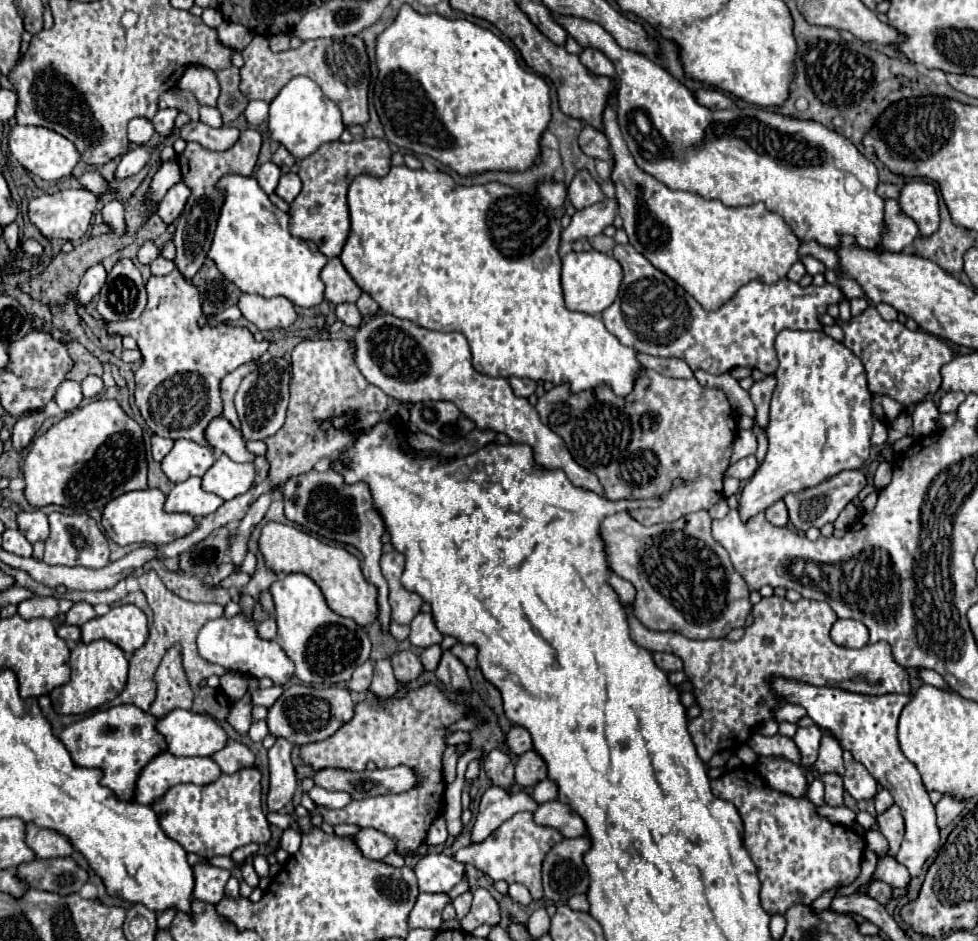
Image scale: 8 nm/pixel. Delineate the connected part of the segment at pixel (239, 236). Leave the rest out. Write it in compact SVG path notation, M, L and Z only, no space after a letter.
M226 175L220 179L220 187L226 189L226 201L208 253L218 271L242 293L266 299L282 295L298 307L320 305L324 301L320 271L328 263L328 257L324 257L312 241L308 243L290 235L288 213L270 203L254 177Z

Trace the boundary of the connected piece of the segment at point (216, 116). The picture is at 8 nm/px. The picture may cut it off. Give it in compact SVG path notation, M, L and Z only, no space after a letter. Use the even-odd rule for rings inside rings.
M200 107L200 121L210 127L222 127L222 115L216 107Z

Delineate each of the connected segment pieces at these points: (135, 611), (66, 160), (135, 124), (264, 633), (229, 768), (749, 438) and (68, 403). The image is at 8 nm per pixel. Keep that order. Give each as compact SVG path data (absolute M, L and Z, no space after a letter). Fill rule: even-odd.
M136 605L112 607L106 615L94 617L80 627L82 643L106 639L132 655L148 639L148 619Z
M16 125L10 133L10 153L12 157L30 173L46 179L46 181L56 181L60 177L66 177L72 173L72 169L76 167L76 163L80 161L80 153L74 147L72 141L68 141L66 137L58 135L56 131L50 131L46 127L22 127Z
M132 119L128 125L128 139L136 145L146 145L154 135L154 127L148 119Z
M270 617L270 619L266 619L264 623L260 623L260 625L256 627L256 631L258 631L258 637L260 637L260 639L274 641L274 637L276 637L276 621Z
M232 739L228 741L228 745L222 751L214 753L212 759L228 775L232 775L240 769L246 769L246 767L254 767L254 753L246 745L238 743L238 741L232 741Z
M740 429L736 439L734 439L734 451L732 451L730 461L736 463L738 459L752 455L754 451L756 451L756 437L754 437L754 433L750 429L746 429L746 431Z
M62 381L60 387L58 387L58 393L56 393L56 403L62 411L72 411L76 409L80 403L82 403L82 389L80 389L80 383L76 381Z

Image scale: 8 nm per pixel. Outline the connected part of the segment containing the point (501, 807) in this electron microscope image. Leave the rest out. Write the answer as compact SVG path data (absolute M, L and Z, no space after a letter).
M490 787L480 801L480 811L472 827L472 843L484 841L496 827L508 821L518 811L534 813L538 803L526 791L508 793L502 787Z

